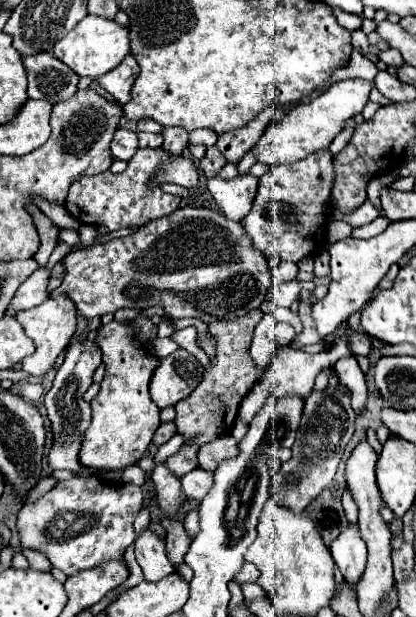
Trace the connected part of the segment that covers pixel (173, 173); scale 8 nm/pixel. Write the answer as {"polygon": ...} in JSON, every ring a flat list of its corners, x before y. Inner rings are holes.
{"polygon":[[138,148,128,160,128,168,122,174,102,172,96,176,84,176,70,186,66,208,82,224,106,226,108,230,120,230,128,226,142,226,154,218,166,216,176,210,176,196,165,194,160,184,174,182,186,188,194,188,198,174,194,172,194,162,186,156,170,156,164,148]]}

